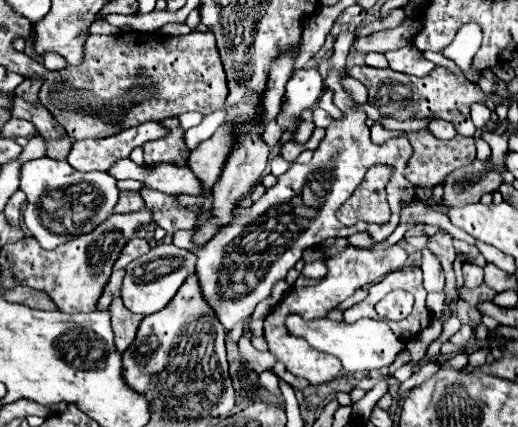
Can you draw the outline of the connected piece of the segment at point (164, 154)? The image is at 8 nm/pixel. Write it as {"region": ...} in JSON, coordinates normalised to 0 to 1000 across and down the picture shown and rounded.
{"region":[[[328,274],[309,283],[317,302],[324,302],[324,321],[309,321],[309,330],[286,330],[278,340],[278,377],[282,382],[336,382],[336,386],[363,386],[363,344],[355,330],[355,297],[347,293],[344,274]]]}

